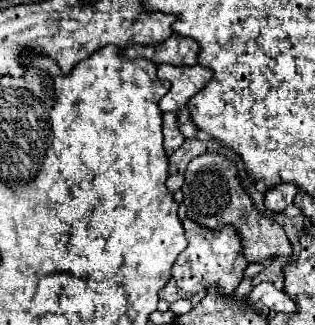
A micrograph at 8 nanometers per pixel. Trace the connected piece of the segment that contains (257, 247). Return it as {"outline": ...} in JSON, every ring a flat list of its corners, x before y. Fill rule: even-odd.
{"outline":[[206,153,192,159,186,167,186,181,182,185,182,193,184,193,184,205,188,209,186,215,194,223,204,225,206,229,218,229,222,225,236,227,238,235,242,237,244,259,248,263,266,263,266,259,292,255,292,247,284,229,254,209,250,197,240,185,236,165,228,161,224,155]]}

